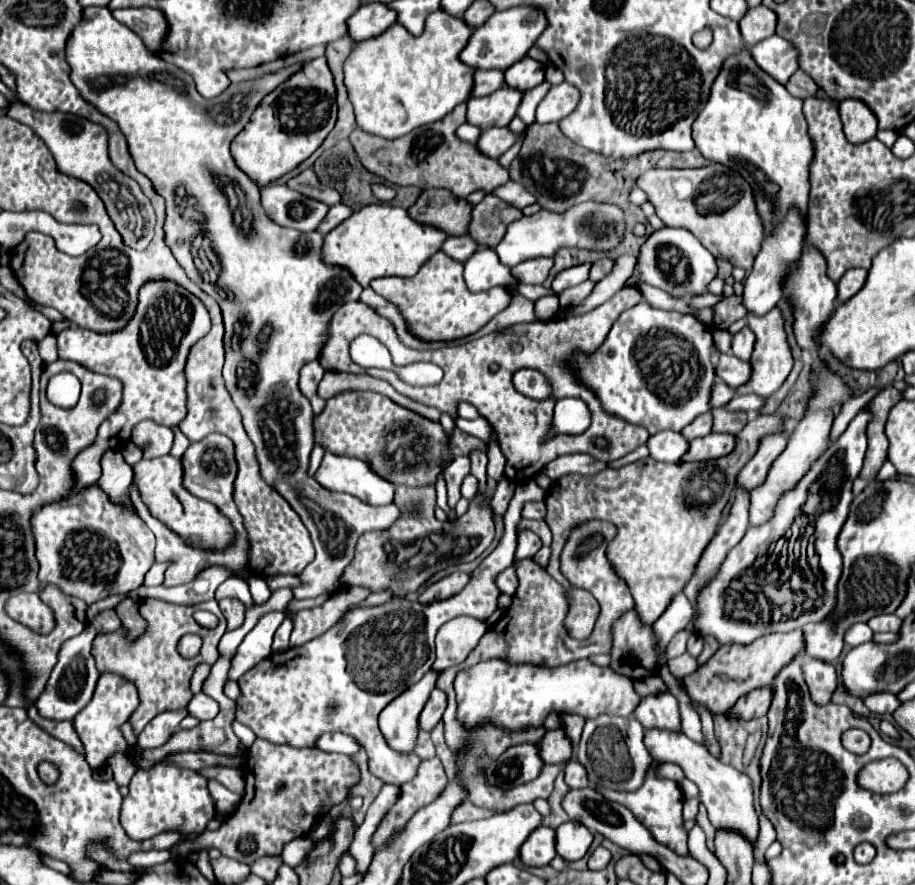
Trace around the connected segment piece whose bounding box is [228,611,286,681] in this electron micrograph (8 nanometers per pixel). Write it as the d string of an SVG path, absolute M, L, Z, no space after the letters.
M272 611L272 613L266 613L256 623L256 627L244 637L244 641L238 647L238 653L232 659L232 667L228 673L230 679L236 681L246 669L252 669L258 661L266 659L272 653L272 637L284 619L286 619L286 613Z

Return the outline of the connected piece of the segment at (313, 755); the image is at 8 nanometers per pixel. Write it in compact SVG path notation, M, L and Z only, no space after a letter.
M256 739L248 749L246 769L246 793L236 811L222 821L218 831L204 831L194 845L182 841L182 845L170 849L172 857L188 857L190 851L216 847L224 857L252 865L260 857L280 855L286 843L308 835L322 811L342 803L350 787L360 781L360 769L350 755L324 753L316 747L290 749L262 739Z

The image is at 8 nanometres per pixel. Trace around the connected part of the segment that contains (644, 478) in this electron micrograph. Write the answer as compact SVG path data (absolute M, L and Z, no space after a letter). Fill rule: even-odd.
M774 415L754 417L746 425L746 429L738 433L734 451L726 457L716 459L716 469L724 473L726 485L722 485L720 473L714 473L714 469L698 469L698 463L684 463L684 465L658 463L652 457L646 457L642 461L630 463L620 469L606 467L604 471L592 477L566 475L554 481L546 497L546 507L548 507L546 523L554 535L552 557L546 571L568 590L570 607L566 617L566 629L572 637L586 639L592 633L600 607L590 592L572 587L566 577L560 573L560 553L566 539L570 537L570 531L590 519L610 521L612 525L616 525L616 537L608 543L606 557L612 563L618 577L626 581L634 597L634 611L638 613L642 625L654 625L654 621L666 611L674 595L678 595L690 581L690 573L694 573L702 549L706 549L706 543L711 541L717 532L723 509L735 488L736 475L756 453L760 435L766 435L768 431L774 433L772 431L774 421L780 419ZM682 487L684 487L684 501L682 501ZM686 503L690 507L710 505L710 509L702 513L702 509L686 509Z

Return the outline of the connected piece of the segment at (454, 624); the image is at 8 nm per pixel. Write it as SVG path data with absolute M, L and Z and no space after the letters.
M458 617L448 621L436 635L434 671L444 671L462 663L478 645L484 631L486 625L482 621L472 621L472 617Z

